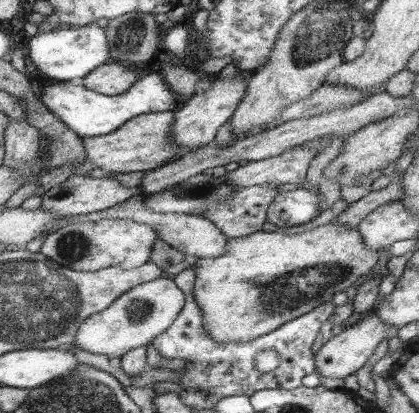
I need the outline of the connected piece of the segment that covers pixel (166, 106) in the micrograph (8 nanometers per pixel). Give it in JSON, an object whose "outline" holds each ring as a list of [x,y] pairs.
{"outline":[[[161,72],[148,73],[130,88],[117,96],[107,96],[71,81],[55,82],[41,88],[40,101],[56,114],[71,130],[81,138],[109,134],[139,115],[175,110],[175,96],[169,84],[161,80]]]}

